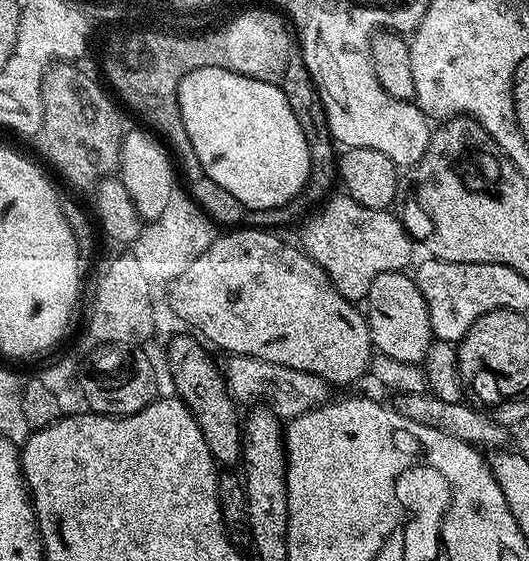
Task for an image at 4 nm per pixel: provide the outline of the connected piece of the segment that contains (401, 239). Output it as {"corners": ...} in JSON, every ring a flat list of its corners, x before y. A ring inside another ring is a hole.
{"corners":[[339,196,325,200,319,206,320,213,301,227,298,245,326,271,341,297,360,303,367,298,370,283,374,283,378,275,398,273,413,264,412,241,392,211,362,207,353,197]]}

